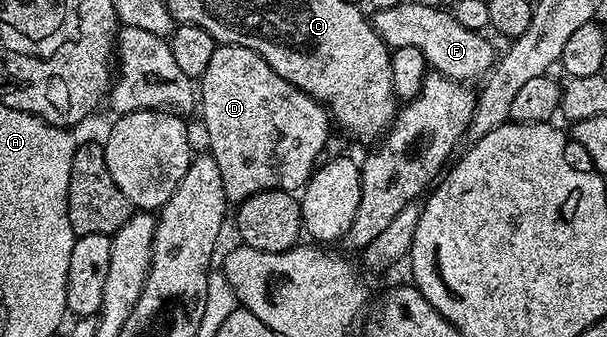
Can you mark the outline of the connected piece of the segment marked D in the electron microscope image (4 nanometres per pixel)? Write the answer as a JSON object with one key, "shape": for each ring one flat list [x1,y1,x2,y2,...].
{"shape":[[218,45,211,64,207,64,207,72,199,79,199,110,200,106,205,134,209,137,208,153,213,155,223,176,225,197,233,204,240,204,264,190,300,191,318,165,321,149,329,138,329,111,310,94,283,80,283,76,251,48]]}

